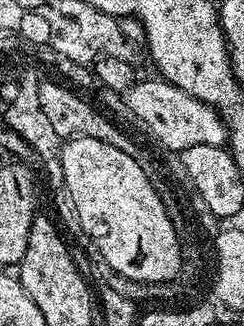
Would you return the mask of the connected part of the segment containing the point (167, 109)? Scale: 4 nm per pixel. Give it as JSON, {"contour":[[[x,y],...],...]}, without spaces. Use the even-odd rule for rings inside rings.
{"contour":[[[139,79],[129,86],[125,94],[125,109],[165,148],[182,151],[202,145],[227,145],[227,124],[223,122],[223,117],[216,109],[201,103],[201,99],[193,99],[193,95],[181,91],[181,87],[173,87],[173,83],[162,79],[154,80]]]}

